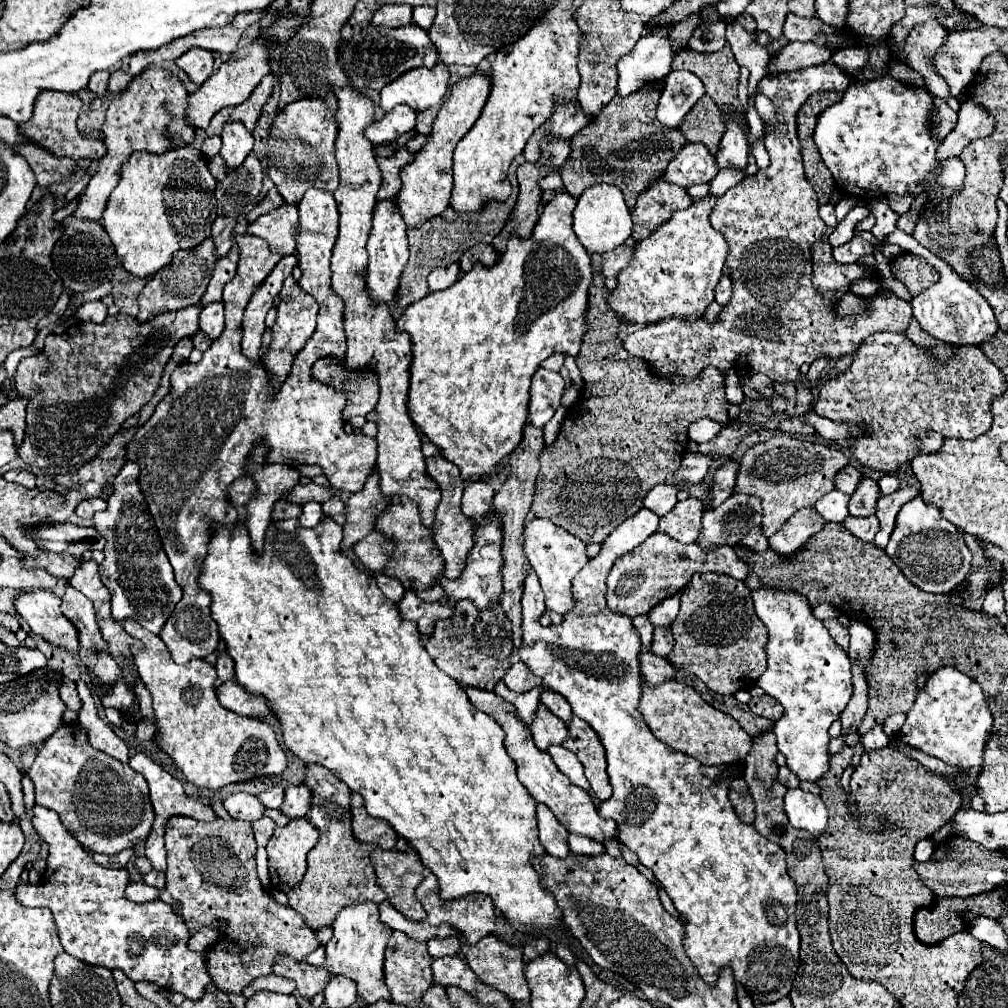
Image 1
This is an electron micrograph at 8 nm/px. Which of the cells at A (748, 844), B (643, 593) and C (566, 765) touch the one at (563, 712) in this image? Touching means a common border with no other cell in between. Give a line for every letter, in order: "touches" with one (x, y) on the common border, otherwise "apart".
A: touches (560, 694)
B: apart
C: apart

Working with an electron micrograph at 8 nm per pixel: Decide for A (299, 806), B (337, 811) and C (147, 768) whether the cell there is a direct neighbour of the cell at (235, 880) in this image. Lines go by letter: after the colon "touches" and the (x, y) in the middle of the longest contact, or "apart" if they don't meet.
A: apart
B: touches (303, 917)
C: touches (199, 820)

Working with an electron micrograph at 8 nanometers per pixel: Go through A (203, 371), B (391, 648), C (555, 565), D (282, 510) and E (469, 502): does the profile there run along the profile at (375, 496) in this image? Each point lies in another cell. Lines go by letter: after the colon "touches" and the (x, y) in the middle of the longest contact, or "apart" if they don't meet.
A: touches (364, 484)
B: touches (340, 542)
C: apart
D: apart
E: apart

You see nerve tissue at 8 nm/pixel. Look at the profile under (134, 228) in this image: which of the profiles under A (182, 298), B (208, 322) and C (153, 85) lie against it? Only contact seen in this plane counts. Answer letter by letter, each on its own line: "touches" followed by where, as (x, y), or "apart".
A: touches (175, 252)
B: apart
C: touches (127, 160)

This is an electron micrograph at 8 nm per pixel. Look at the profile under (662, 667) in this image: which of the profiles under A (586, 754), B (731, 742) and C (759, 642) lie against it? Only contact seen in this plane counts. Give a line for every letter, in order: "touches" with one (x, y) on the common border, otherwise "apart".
A: apart
B: touches (659, 684)
C: touches (671, 662)

